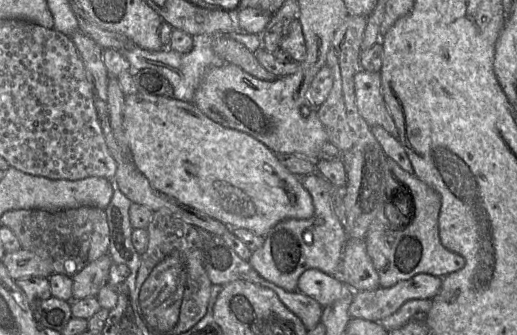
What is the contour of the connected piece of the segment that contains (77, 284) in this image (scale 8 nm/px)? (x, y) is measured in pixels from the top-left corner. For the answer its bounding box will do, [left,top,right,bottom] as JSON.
[72,254,112,300]

